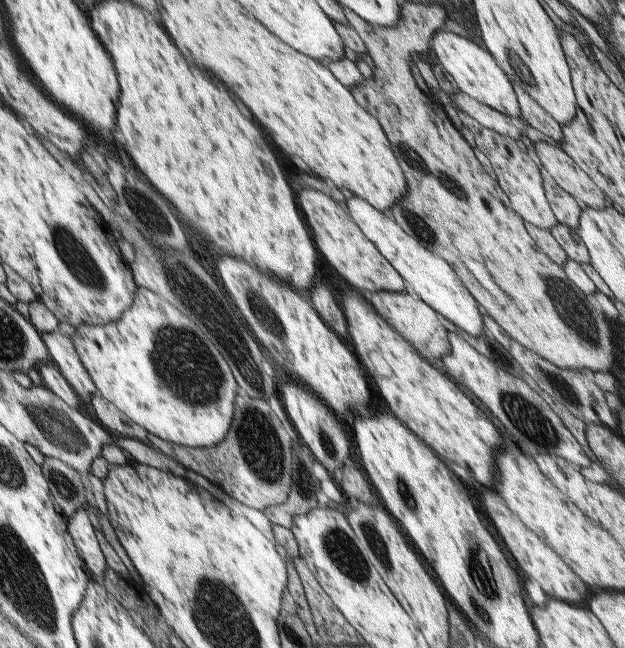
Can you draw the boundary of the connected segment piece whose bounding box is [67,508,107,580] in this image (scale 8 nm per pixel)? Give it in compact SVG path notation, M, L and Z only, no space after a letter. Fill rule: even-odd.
M85 508L75 510L73 516L67 518L67 530L69 530L69 536L73 538L73 544L75 544L77 552L79 552L79 558L87 566L87 572L95 574L95 578L101 580L101 574L105 572L107 562L105 562L105 558L103 558L103 554L99 550L99 544L95 540L95 530L87 520Z

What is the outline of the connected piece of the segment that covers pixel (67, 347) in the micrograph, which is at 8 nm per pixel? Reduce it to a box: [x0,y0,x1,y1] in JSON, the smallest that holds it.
[41,330,97,410]

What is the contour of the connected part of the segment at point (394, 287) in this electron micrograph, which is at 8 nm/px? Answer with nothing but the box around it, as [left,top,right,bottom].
[299,188,405,294]

